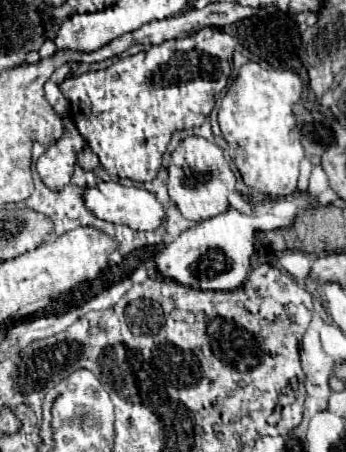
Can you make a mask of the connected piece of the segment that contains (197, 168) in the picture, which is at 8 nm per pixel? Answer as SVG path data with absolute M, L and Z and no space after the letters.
M187 136L177 144L177 148L171 152L169 162L169 196L181 210L181 214L193 222L209 220L213 216L223 214L229 208L229 194L235 192L235 174L229 168L227 160L223 158L223 150L207 138L201 136Z

